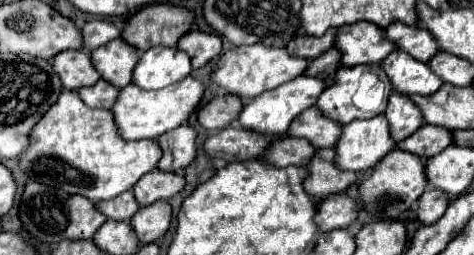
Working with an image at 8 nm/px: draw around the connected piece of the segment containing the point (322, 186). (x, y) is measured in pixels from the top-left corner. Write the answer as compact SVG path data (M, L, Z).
M317 149L307 165L309 175L305 177L303 187L315 203L327 195L345 191L357 179L357 175L351 171L339 171L333 163L333 157L333 149Z

